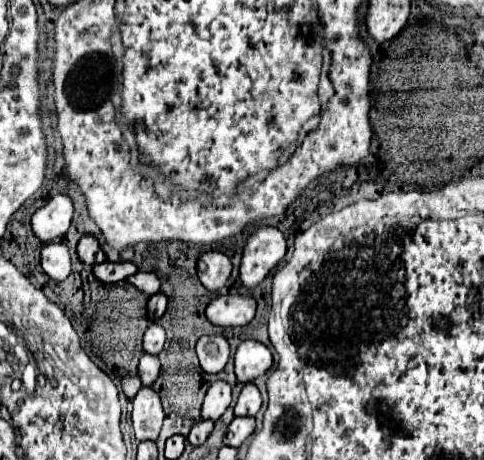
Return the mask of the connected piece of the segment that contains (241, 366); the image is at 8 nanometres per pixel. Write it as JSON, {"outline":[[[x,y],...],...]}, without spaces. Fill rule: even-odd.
{"outline":[[[247,339],[237,347],[235,353],[235,375],[241,383],[251,383],[255,381],[259,375],[267,373],[273,365],[273,357],[271,351],[255,341],[255,339]]]}

